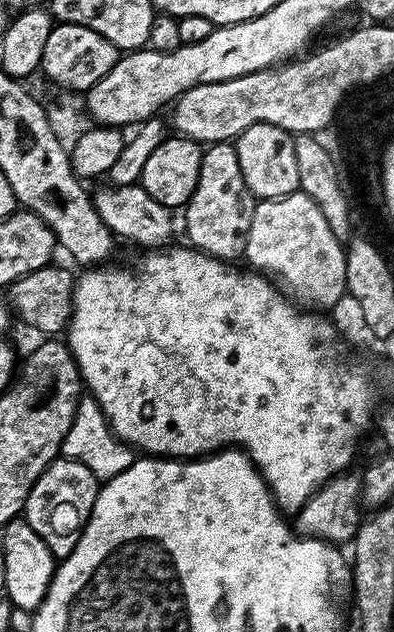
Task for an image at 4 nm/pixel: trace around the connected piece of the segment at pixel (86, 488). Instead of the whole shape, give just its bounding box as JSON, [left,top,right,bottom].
[23,456,98,558]

